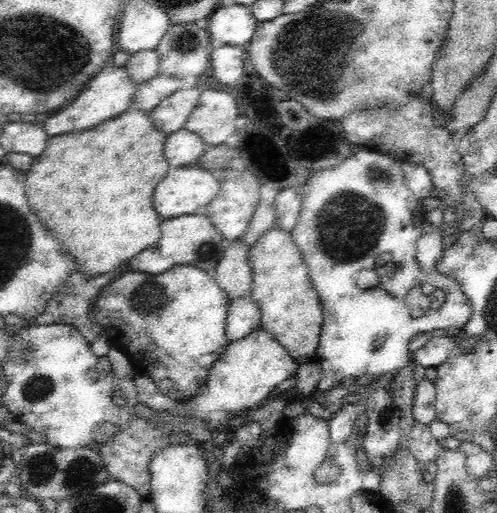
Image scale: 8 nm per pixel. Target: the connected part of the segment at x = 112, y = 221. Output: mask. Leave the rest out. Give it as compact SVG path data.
M129 108L120 116L92 130L60 134L48 140L44 154L32 164L25 178L26 200L44 228L74 256L76 268L88 277L124 269L126 263L161 237L161 217L152 206L156 184L166 176L169 164L162 158L167 134L158 130L149 113Z

